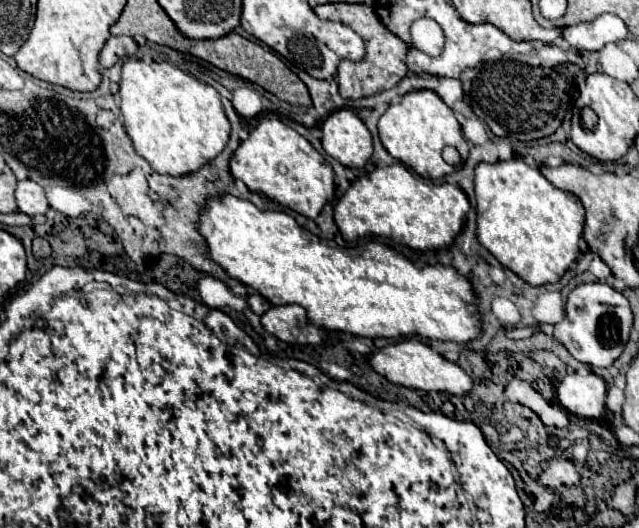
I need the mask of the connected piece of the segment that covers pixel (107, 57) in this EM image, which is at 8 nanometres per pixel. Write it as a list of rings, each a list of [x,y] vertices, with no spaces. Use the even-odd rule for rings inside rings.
[[[110,36],[100,52],[102,66],[114,66],[124,56],[134,56],[138,52],[138,44],[130,36]]]

